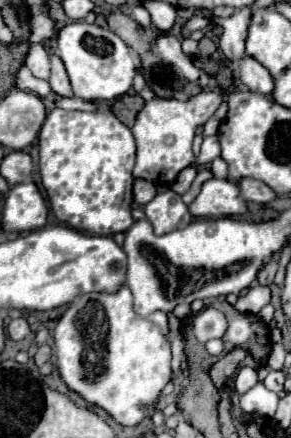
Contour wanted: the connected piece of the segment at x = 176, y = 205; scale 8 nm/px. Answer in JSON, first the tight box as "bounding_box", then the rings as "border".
{"bounding_box":[144,190,191,234],"border":[[[173,190],[157,194],[149,204],[145,204],[144,212],[157,234],[167,234],[175,228],[185,228],[191,222],[188,207]]]}

